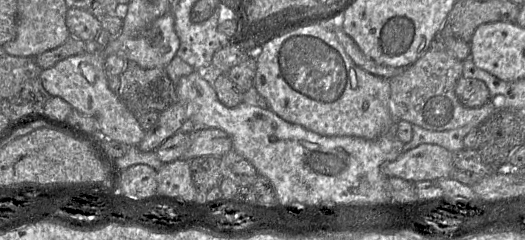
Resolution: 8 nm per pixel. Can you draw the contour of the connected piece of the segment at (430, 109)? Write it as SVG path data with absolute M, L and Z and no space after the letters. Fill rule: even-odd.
M430 48L404 71L389 79L390 111L394 119L406 120L430 131L445 131L463 126L479 126L492 116L497 109L491 100L486 104L469 108L459 102L455 94L456 83L462 76L463 61L448 51L435 51Z

